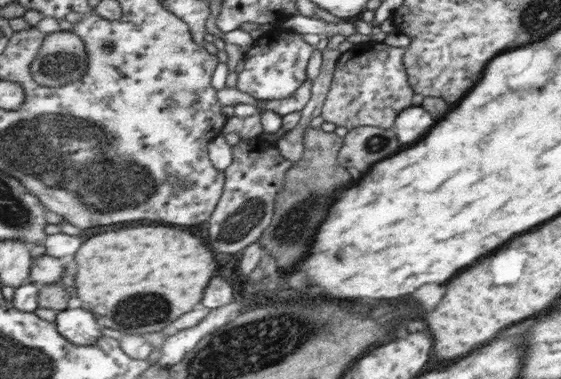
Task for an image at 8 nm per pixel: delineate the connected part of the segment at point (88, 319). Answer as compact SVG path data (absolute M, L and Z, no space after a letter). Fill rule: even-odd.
M73 304L56 315L58 330L71 343L79 345L93 345L103 337L97 316L88 309Z

